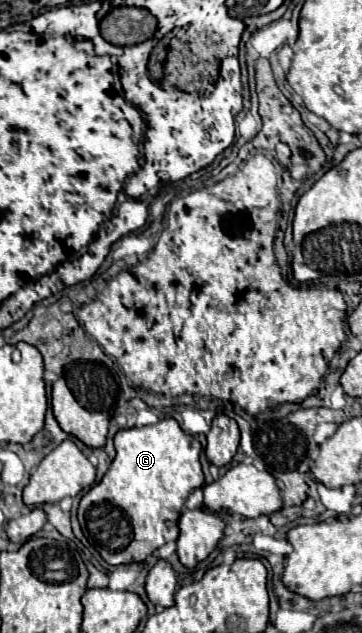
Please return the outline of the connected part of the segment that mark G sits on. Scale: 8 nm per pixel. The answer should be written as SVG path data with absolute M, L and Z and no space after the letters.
M164 418L156 424L142 428L118 430L114 436L116 458L112 460L104 478L90 488L78 506L78 522L82 526L88 542L98 550L98 554L108 564L134 564L144 562L154 550L178 538L178 518L182 514L188 494L205 485L205 477L200 466L200 442L188 436L174 418Z

